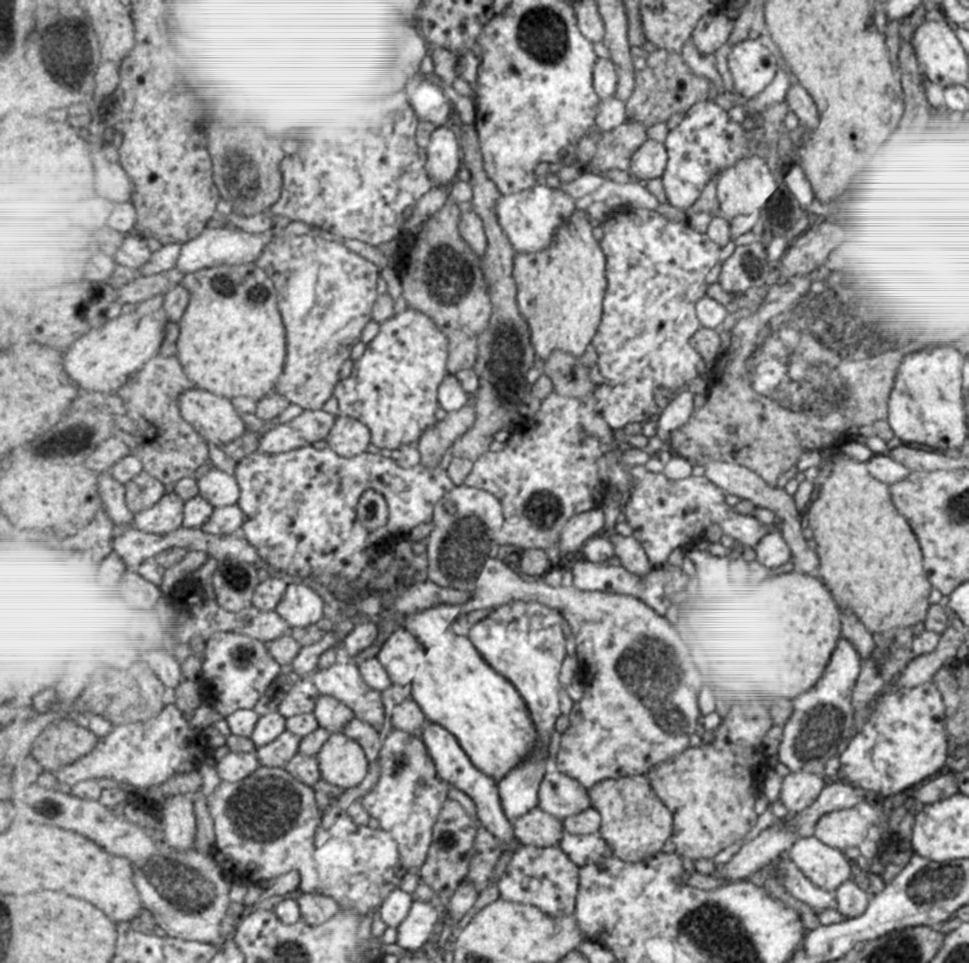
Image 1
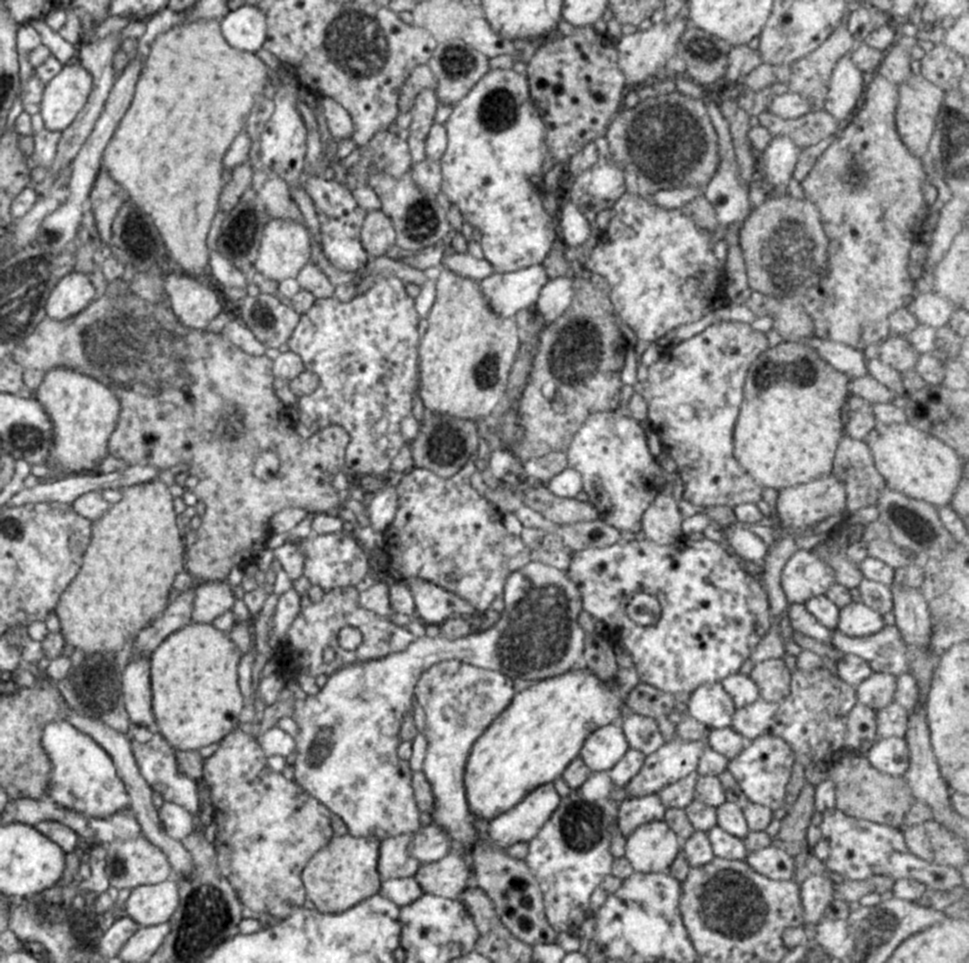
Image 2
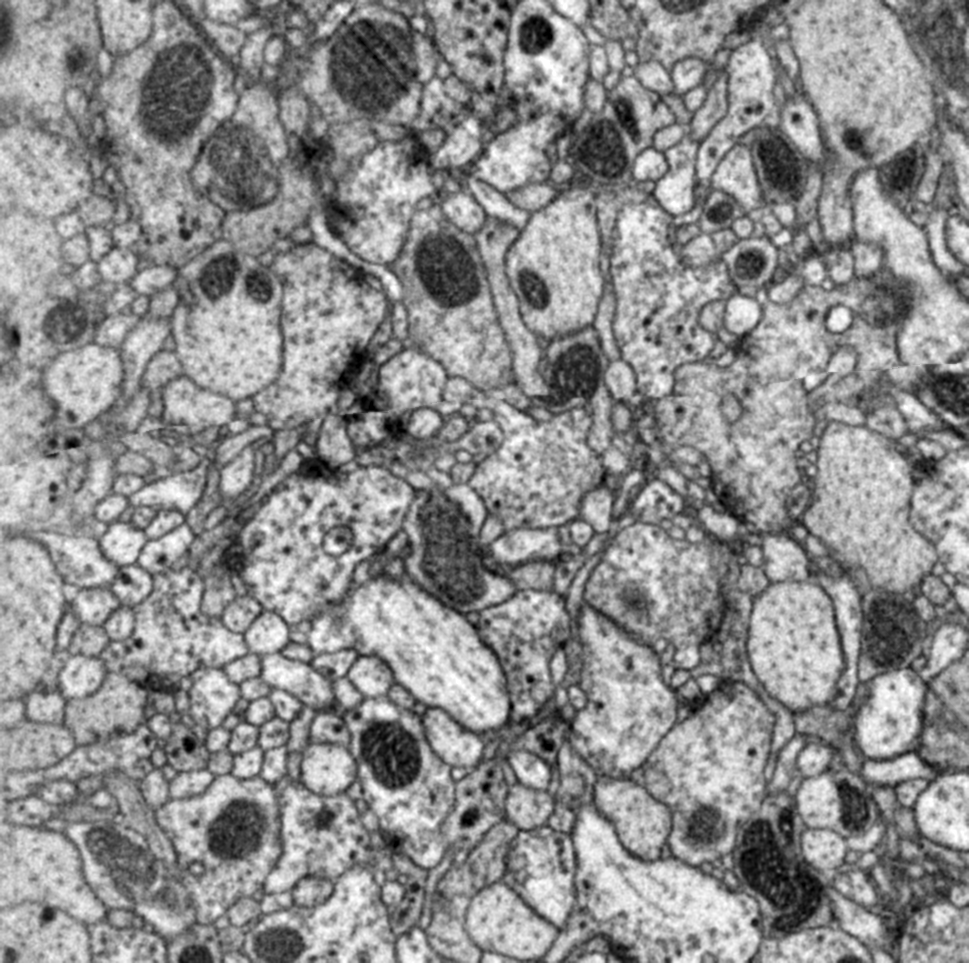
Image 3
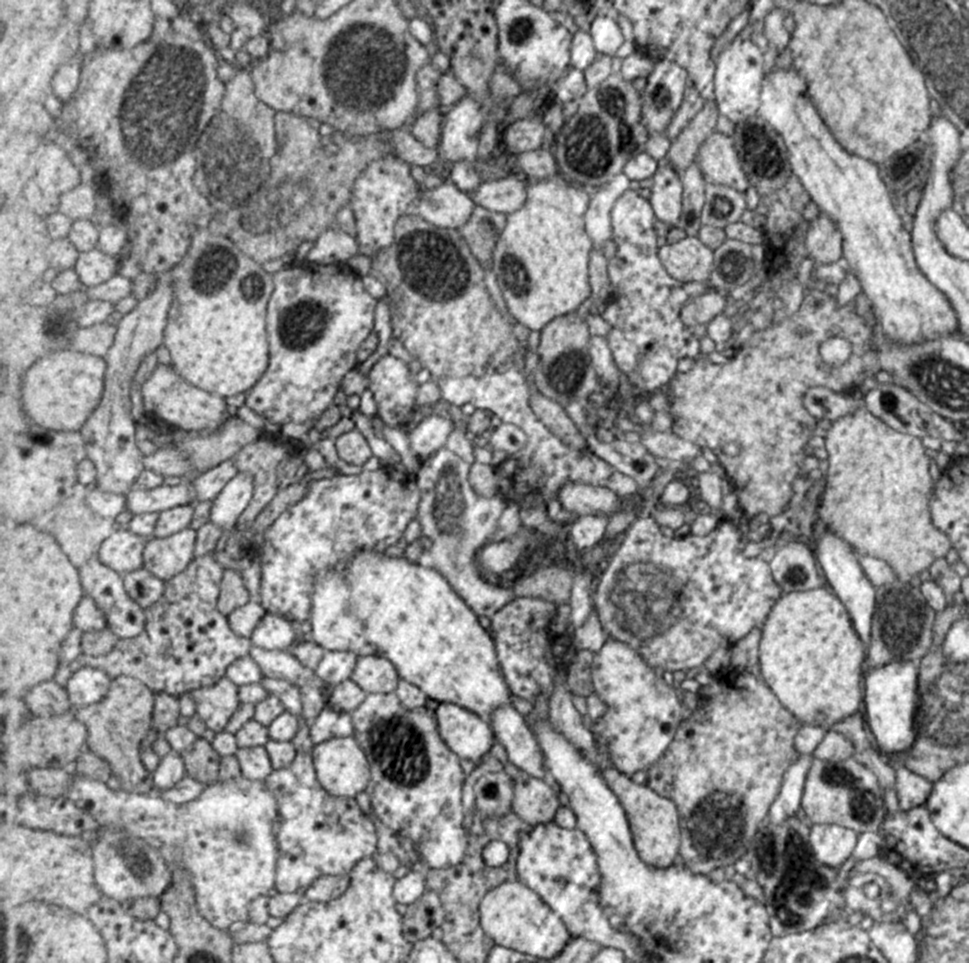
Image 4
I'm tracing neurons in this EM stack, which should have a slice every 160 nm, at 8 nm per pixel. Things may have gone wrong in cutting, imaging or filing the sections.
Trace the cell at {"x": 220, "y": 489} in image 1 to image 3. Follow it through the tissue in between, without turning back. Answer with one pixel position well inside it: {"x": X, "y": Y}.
{"x": 180, "y": 491}

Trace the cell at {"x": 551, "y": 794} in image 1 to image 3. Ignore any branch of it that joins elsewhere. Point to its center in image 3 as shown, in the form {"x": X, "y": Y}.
{"x": 531, "y": 772}

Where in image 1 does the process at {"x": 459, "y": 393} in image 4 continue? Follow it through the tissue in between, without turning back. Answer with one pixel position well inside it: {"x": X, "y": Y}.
{"x": 535, "y": 483}

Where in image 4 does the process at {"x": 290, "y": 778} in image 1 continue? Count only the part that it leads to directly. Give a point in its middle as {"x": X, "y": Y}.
{"x": 225, "y": 839}

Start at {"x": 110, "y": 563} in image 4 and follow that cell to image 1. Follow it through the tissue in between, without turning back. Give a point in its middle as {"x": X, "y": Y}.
{"x": 166, "y": 515}

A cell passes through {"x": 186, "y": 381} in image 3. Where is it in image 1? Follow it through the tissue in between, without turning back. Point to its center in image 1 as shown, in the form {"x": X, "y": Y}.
{"x": 214, "y": 419}

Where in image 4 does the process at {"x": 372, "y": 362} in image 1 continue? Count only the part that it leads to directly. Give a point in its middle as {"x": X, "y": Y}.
{"x": 394, "y": 388}

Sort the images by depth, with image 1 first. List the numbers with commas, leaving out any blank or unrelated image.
1, 2, 3, 4

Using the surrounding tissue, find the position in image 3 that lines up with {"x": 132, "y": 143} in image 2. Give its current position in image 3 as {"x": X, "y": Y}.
{"x": 902, "y": 92}

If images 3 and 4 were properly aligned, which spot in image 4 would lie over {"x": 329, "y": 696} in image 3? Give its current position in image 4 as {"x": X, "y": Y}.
{"x": 340, "y": 695}

